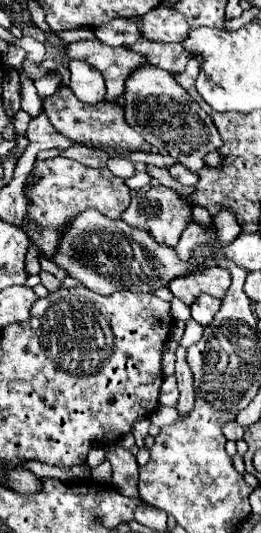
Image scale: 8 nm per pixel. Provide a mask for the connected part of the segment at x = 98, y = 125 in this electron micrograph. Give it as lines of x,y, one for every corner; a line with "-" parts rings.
69,86
59,88
53,96
43,98
43,110
49,118
49,122
55,126
59,134
69,138
75,144
83,144
87,148
141,148
142,152
149,153
151,144
139,136
127,122
125,122
125,110
119,102
99,102
99,104
83,104

